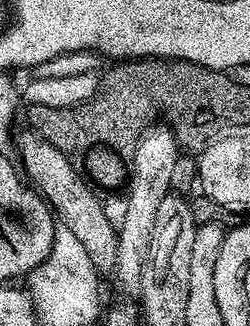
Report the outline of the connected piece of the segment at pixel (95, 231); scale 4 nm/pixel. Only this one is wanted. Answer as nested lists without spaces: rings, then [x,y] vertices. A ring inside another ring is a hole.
[[[25,132],[19,137],[17,134],[16,137],[18,153],[22,156],[23,166],[21,165],[21,168],[24,173],[24,168],[26,168],[25,176],[37,187],[46,203],[52,206],[57,220],[65,229],[72,231],[72,235],[76,235],[76,239],[80,239],[80,243],[84,243],[84,251],[88,251],[88,259],[92,259],[99,274],[109,274],[116,263],[118,231],[112,227],[112,223],[108,223],[108,218],[104,215],[103,198],[91,188],[87,178],[74,164],[60,151],[56,151],[56,147],[52,147],[52,143],[45,141],[36,132]]]

